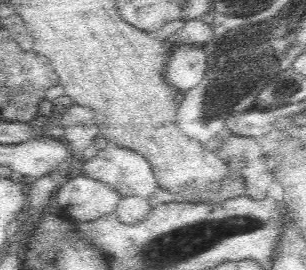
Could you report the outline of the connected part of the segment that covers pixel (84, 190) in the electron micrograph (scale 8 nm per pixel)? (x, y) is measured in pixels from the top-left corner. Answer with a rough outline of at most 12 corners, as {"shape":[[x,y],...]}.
{"shape":[[85,174],[57,190],[60,213],[91,222],[113,212],[122,196]]}

